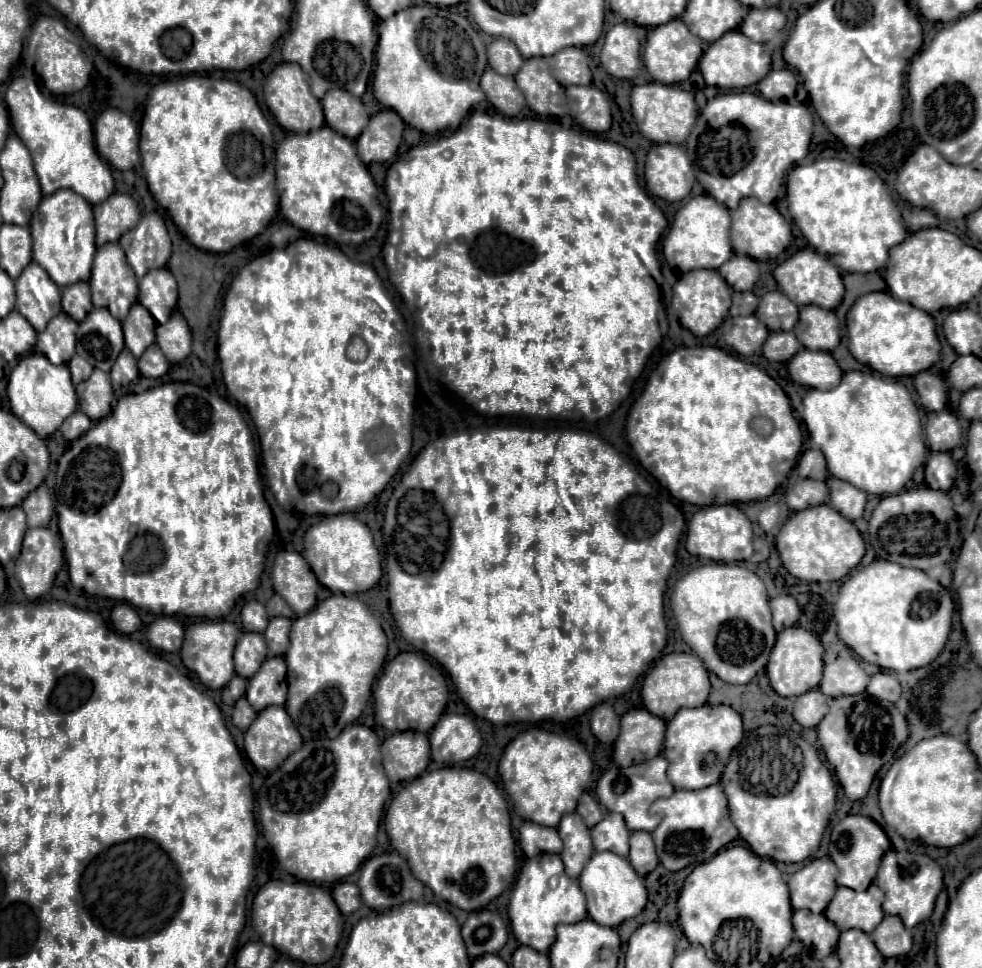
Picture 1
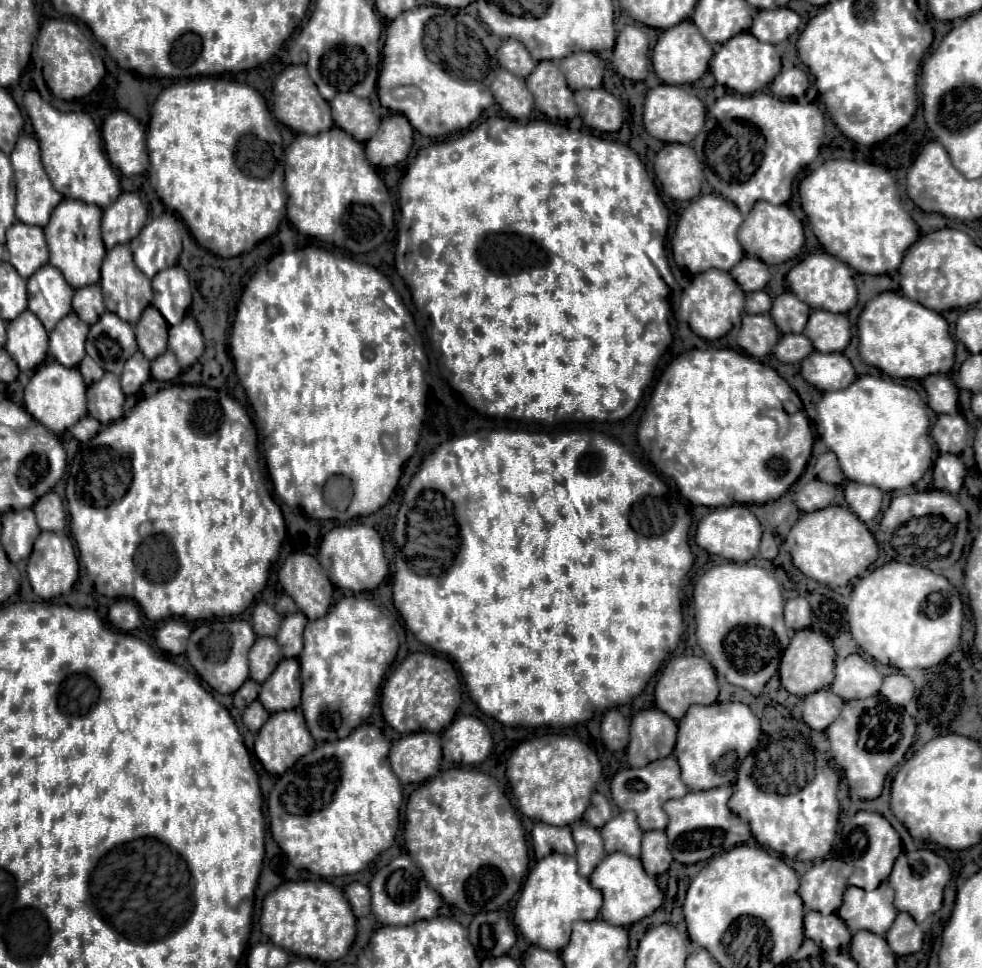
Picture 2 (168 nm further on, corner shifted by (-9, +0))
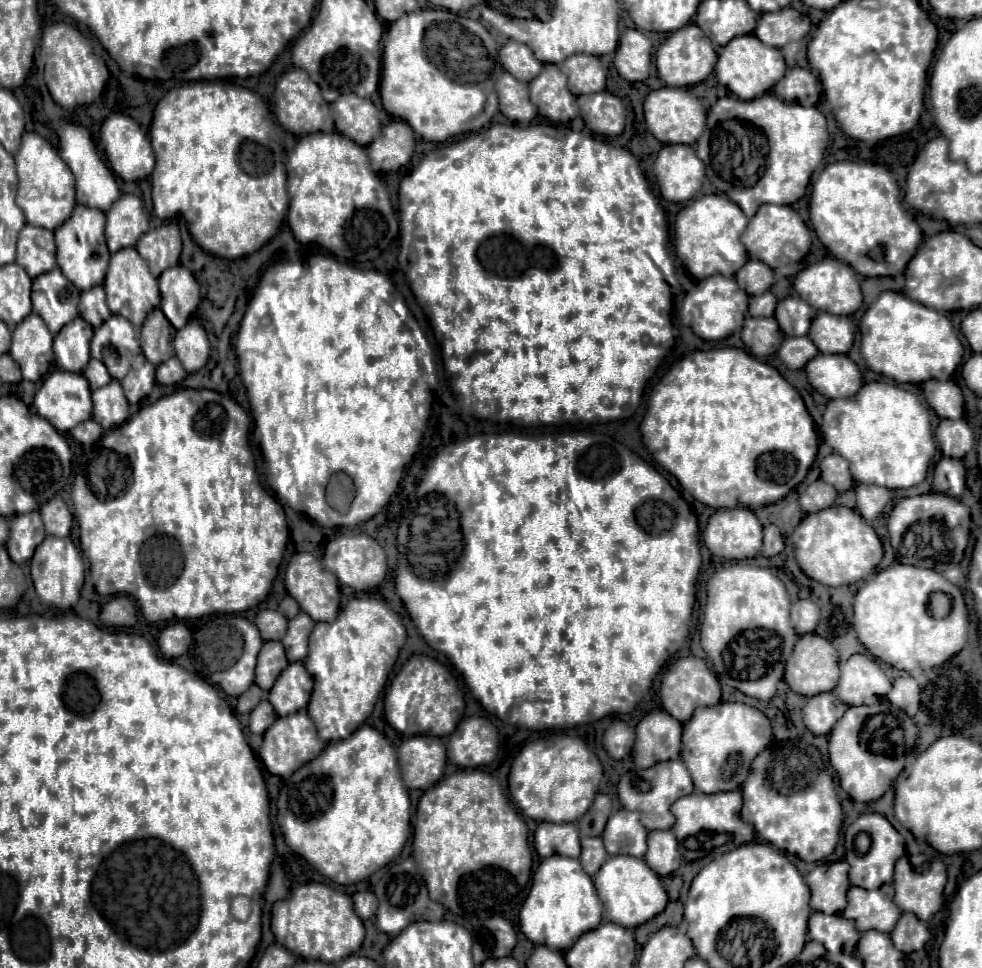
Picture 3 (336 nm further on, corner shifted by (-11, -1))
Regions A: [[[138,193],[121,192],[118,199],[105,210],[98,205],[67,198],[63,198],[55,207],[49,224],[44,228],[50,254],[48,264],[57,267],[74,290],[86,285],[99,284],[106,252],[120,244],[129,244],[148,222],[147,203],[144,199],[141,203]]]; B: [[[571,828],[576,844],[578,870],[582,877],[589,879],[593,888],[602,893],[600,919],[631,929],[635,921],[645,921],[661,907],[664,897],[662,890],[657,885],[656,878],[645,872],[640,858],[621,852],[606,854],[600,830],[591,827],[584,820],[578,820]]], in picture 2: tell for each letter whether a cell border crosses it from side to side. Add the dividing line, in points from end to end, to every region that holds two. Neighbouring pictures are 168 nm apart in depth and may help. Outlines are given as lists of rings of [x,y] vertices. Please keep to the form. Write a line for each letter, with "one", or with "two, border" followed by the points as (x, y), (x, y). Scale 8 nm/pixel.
A: two, border (102, 210), (100, 231), (106, 251)
B: two, border (606, 854), (594, 867), (589, 877)

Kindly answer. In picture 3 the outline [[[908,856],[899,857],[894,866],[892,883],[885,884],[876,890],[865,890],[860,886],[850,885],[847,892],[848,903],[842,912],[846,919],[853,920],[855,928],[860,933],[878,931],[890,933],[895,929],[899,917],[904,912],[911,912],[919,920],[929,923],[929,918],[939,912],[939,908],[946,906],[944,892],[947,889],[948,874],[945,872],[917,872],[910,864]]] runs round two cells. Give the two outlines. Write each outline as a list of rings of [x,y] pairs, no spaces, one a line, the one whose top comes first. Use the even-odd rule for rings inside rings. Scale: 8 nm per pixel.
[[[908,856],[899,857],[894,866],[894,879],[892,881],[894,889],[893,901],[898,904],[899,909],[904,912],[911,912],[919,920],[929,923],[929,918],[939,912],[939,908],[946,906],[944,892],[947,889],[948,874],[945,872],[917,872],[910,864]]]
[[[892,883],[880,886],[876,890],[865,890],[860,886],[850,885],[847,892],[848,903],[842,916],[853,920],[860,933],[890,933],[902,916],[902,911],[893,901],[893,897]]]

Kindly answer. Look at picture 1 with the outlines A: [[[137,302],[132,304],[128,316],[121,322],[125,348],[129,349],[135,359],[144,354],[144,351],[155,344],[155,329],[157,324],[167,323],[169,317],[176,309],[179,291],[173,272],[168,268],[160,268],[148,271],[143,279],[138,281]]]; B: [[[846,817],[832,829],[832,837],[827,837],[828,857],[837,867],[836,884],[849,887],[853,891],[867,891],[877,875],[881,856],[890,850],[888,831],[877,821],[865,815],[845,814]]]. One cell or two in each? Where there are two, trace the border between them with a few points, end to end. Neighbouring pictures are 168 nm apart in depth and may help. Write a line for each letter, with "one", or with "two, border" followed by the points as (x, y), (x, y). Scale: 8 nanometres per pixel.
A: two, border (137, 302), (148, 311), (157, 323)
B: one

